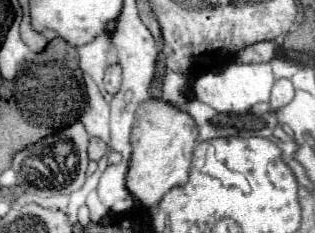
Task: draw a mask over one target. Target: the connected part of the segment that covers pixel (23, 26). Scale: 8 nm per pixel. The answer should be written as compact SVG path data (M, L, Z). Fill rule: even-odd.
M30 21L28 23L20 23L20 33L22 33L22 41L34 51L34 53L42 53L44 49L46 49L46 45L48 45L48 39L42 35L42 33L36 33L36 31L32 31L30 29L32 25L30 25Z

